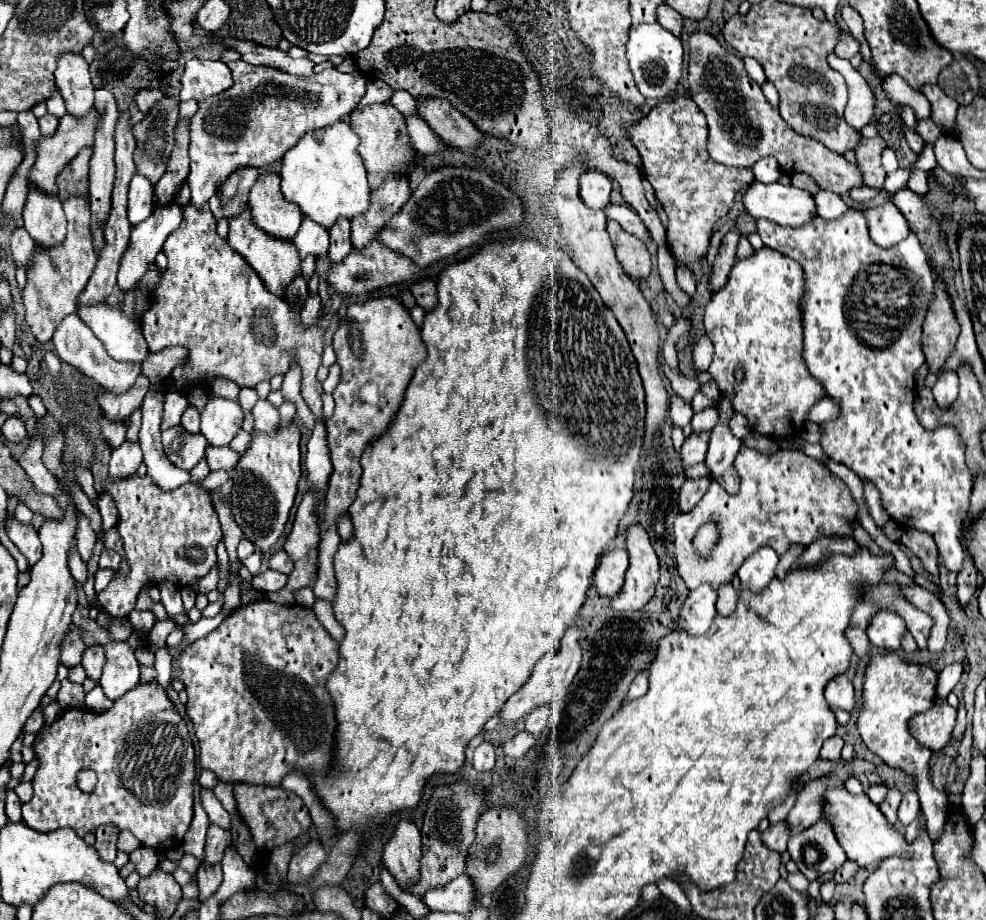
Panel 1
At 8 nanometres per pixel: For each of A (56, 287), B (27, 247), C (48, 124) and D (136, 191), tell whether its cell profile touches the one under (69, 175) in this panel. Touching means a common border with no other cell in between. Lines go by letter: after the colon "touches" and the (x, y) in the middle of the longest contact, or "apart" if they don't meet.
A: touches (75, 195)
B: apart
C: apart
D: apart

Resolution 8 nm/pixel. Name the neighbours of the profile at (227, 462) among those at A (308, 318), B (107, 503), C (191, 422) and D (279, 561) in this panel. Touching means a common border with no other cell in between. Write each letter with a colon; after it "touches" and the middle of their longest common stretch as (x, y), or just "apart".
A: apart
B: apart
C: apart
D: apart

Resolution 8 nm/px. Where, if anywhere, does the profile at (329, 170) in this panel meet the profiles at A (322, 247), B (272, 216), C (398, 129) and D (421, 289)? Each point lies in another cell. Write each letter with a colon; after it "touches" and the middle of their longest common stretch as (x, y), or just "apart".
A: touches (315, 222)
B: touches (285, 199)
C: touches (358, 152)
D: apart

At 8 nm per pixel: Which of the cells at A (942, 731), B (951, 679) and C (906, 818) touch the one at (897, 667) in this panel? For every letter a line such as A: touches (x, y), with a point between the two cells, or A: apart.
A: touches (910, 733)
B: touches (937, 683)
C: touches (918, 799)

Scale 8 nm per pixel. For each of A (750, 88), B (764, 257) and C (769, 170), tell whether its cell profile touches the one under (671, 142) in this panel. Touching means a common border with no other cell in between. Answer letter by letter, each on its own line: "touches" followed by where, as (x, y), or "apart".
A: touches (706, 138)
B: apart
C: touches (753, 172)

